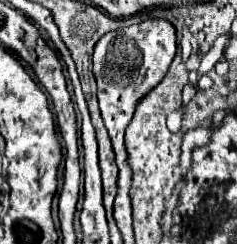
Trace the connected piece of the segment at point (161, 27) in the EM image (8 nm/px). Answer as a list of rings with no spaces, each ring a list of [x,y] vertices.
[[[146,19],[138,25],[110,31],[94,47],[92,61],[94,61],[94,77],[98,83],[98,103],[120,169],[118,187],[132,185],[132,169],[128,165],[124,131],[132,121],[132,115],[140,99],[146,97],[164,79],[174,55],[176,55],[176,29],[166,19]]]

